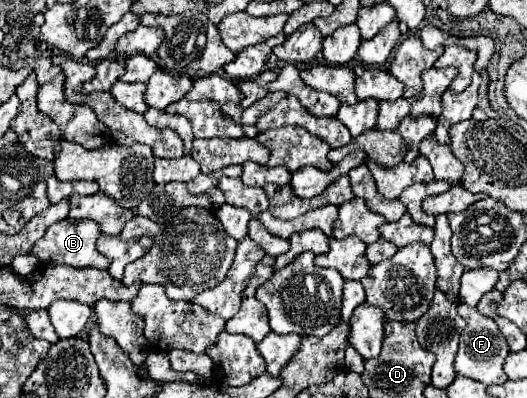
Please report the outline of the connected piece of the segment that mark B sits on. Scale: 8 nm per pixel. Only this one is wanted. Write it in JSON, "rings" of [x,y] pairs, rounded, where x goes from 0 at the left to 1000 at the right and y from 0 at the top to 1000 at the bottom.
{"rings":[[[131,548],[93,568],[85,578],[85,588],[63,613],[63,638],[78,653],[78,663],[85,668],[104,668],[104,663],[123,663],[123,668],[139,668],[139,673],[188,673],[188,678],[203,678],[207,673],[207,648],[195,643],[184,623],[180,623],[180,603],[188,598],[192,578],[184,568],[184,558],[169,558],[169,553],[154,553],[154,558],[131,558]]]}

